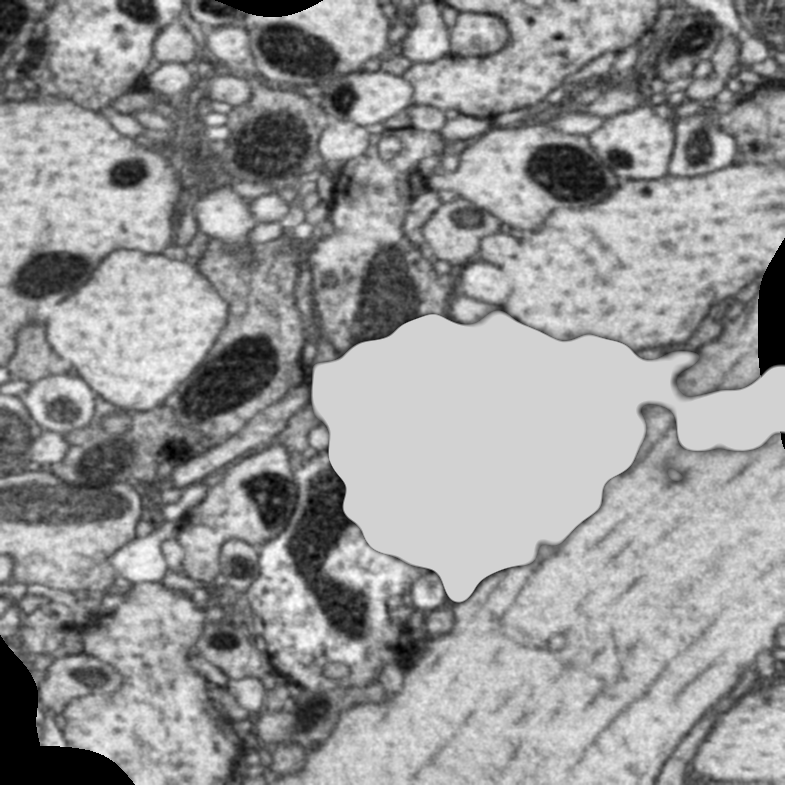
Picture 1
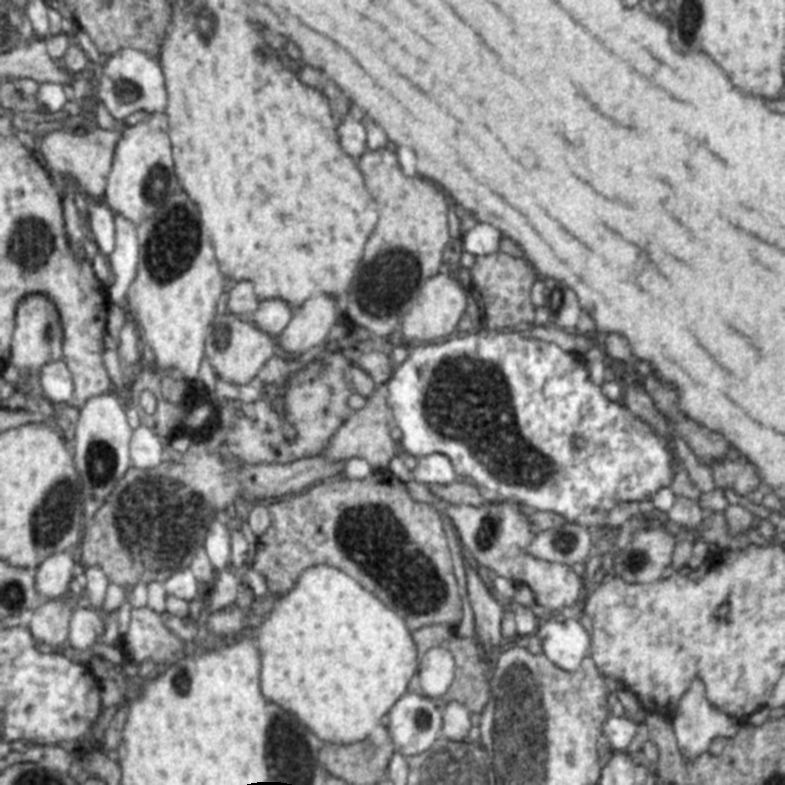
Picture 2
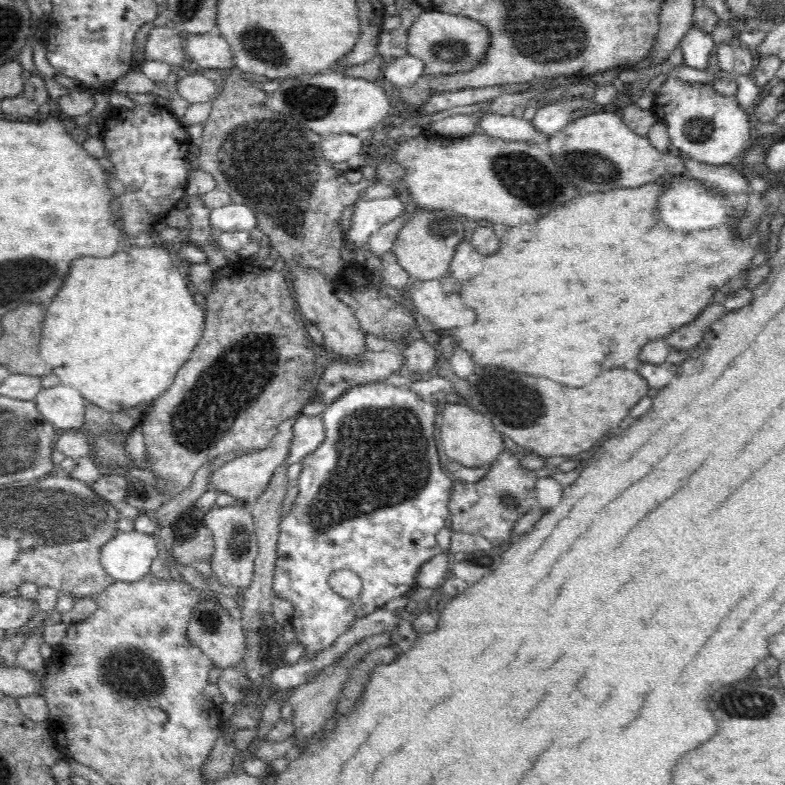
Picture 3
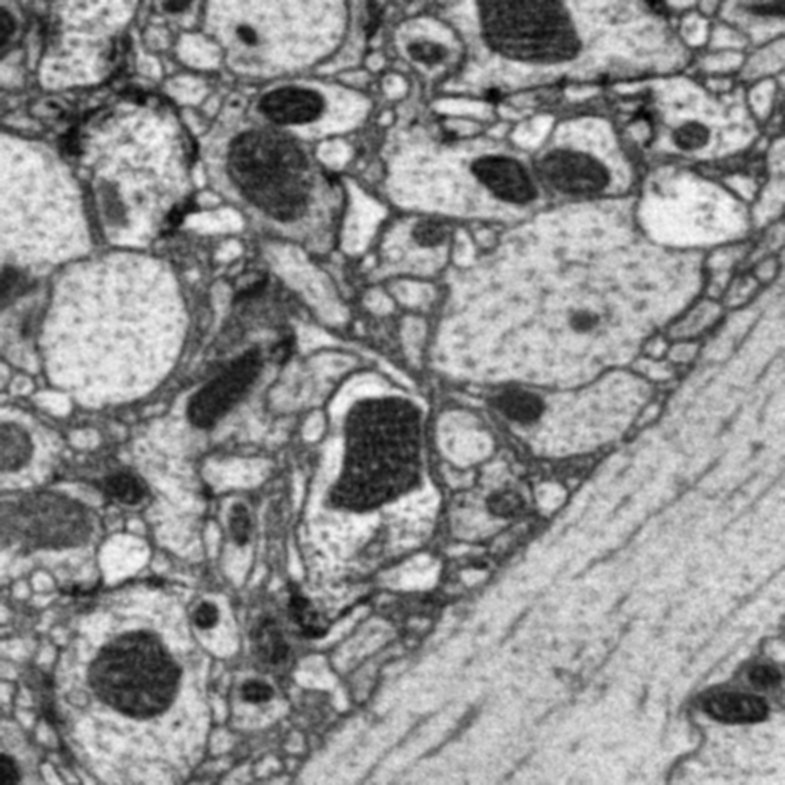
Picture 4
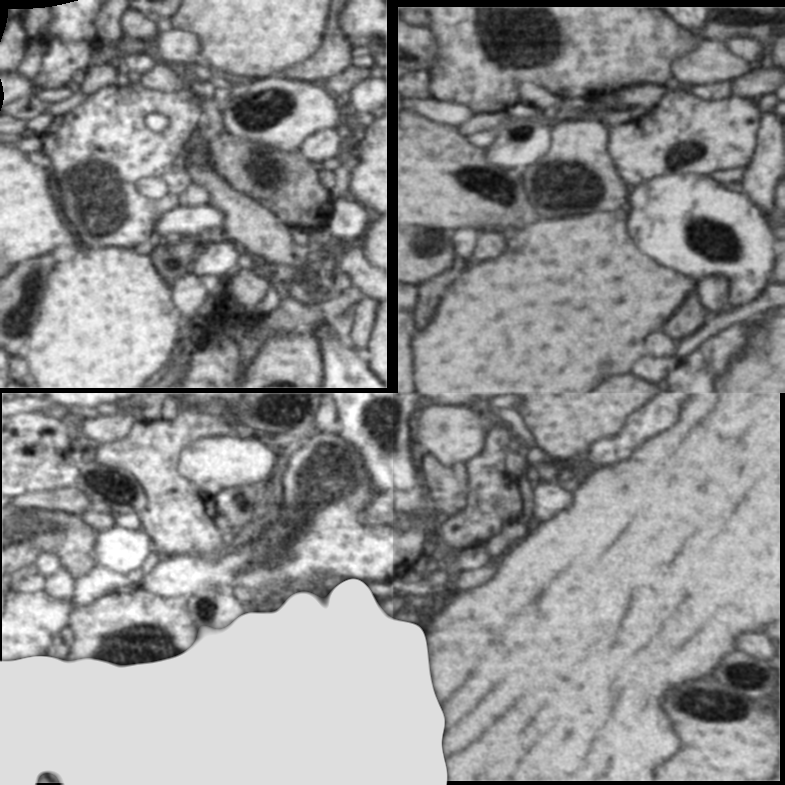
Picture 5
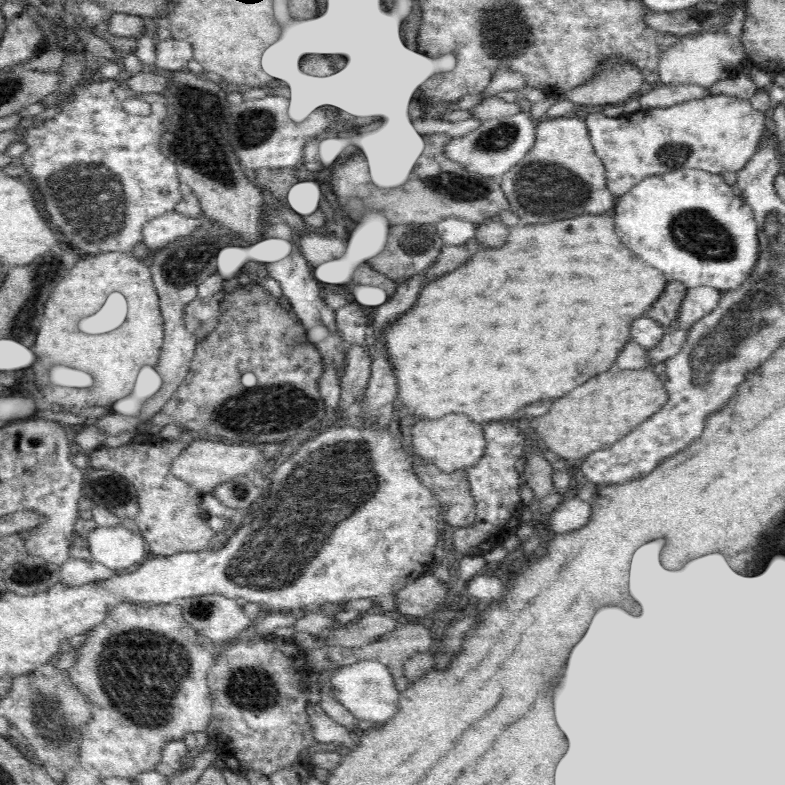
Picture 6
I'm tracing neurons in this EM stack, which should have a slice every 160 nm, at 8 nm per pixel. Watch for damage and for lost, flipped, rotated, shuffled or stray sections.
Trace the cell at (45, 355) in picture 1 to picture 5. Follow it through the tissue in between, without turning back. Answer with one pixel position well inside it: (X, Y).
(10, 312)

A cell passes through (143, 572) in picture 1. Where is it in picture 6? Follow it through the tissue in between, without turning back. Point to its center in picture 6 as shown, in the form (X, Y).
(114, 547)

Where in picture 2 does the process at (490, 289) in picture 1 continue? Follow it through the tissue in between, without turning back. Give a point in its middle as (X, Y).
(272, 314)

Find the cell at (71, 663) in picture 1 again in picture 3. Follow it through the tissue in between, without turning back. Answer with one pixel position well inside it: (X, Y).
(18, 683)

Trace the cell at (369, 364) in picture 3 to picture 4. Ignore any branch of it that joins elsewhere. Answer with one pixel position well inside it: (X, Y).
(306, 384)

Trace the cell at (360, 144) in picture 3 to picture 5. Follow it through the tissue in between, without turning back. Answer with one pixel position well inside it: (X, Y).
(326, 144)

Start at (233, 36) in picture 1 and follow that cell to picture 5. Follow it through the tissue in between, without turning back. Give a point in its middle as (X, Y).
(174, 46)

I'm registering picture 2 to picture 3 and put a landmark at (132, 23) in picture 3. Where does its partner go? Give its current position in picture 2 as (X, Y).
(31, 663)

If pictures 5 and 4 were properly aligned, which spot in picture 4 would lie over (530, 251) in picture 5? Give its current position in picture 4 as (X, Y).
(525, 245)

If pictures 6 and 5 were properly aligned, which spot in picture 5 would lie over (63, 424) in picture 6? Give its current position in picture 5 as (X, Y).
(65, 422)

